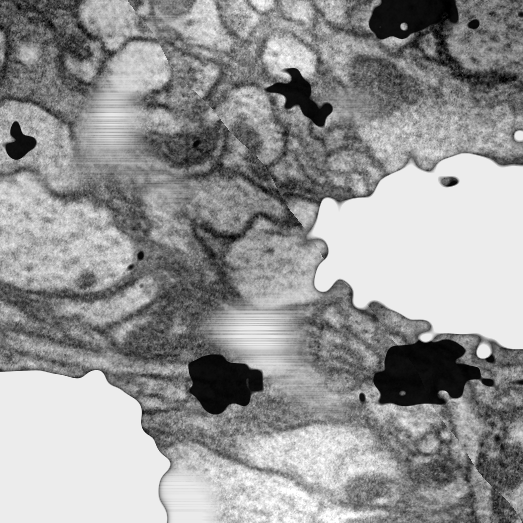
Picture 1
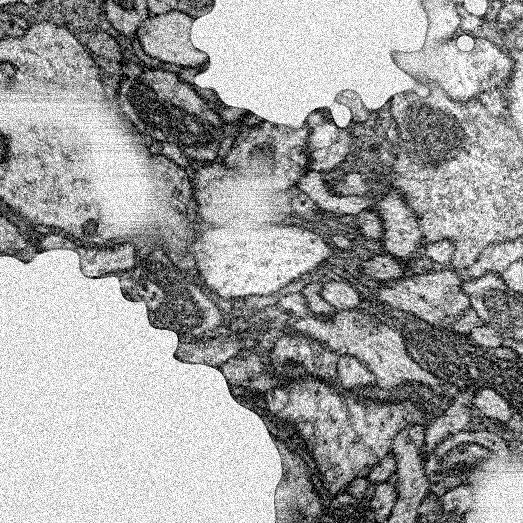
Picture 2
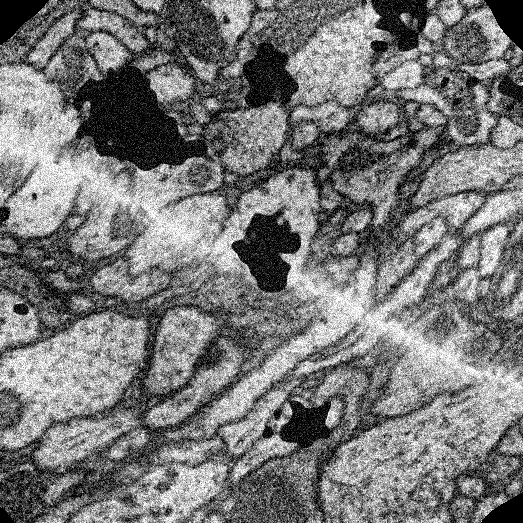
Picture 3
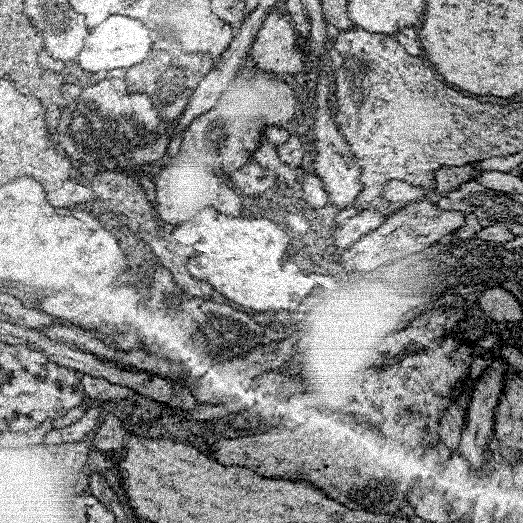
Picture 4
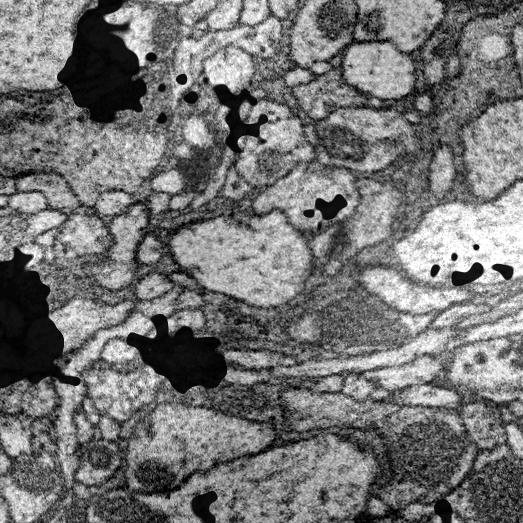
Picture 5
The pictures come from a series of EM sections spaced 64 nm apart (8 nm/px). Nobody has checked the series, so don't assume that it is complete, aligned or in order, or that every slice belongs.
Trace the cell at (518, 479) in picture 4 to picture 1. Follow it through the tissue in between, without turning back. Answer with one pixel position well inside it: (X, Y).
(520, 430)

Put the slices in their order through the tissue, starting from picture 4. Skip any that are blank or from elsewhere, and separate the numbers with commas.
4, 2, 1, 5, 3

